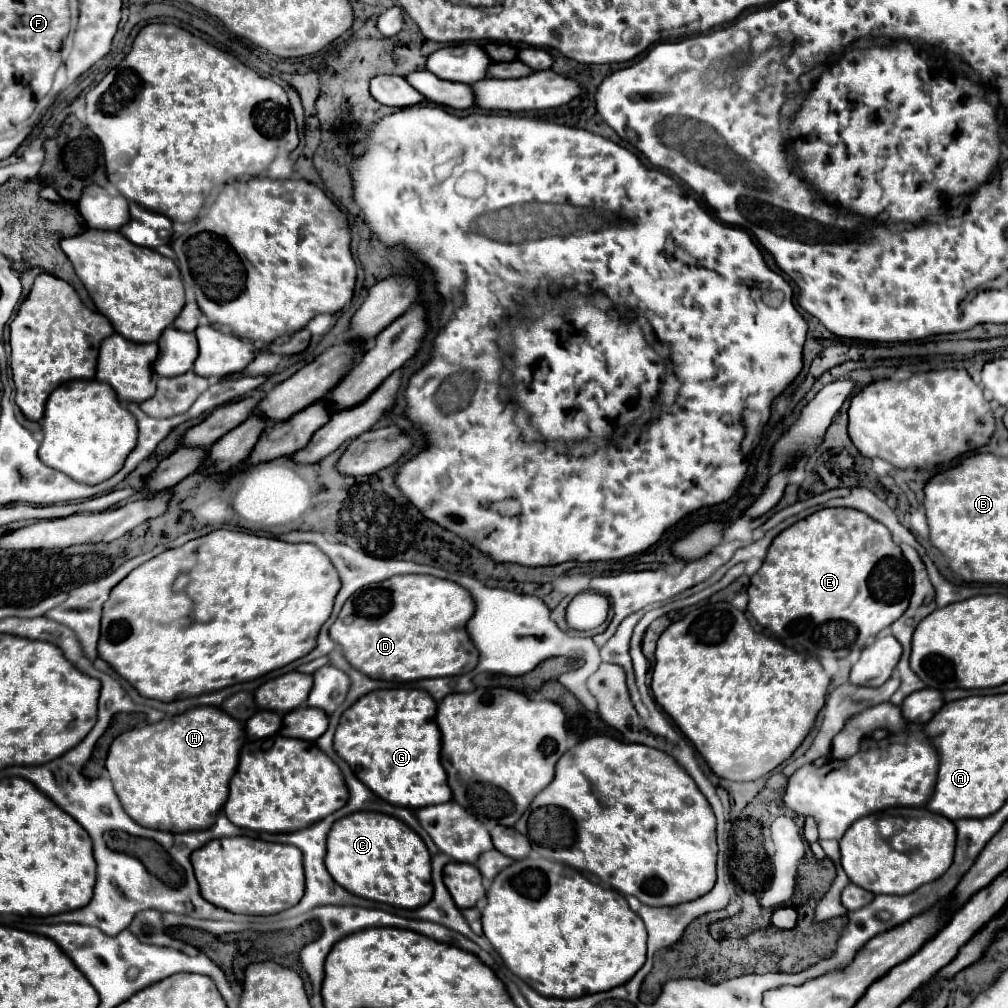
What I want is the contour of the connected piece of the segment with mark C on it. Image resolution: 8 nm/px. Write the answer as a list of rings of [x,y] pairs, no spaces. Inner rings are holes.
[[[375,811],[339,819],[327,837],[327,871],[349,893],[379,903],[417,909],[433,897],[431,855],[423,839],[403,821]]]

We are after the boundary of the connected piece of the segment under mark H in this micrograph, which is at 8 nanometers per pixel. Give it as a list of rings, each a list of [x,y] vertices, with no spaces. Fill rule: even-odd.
[[[195,707],[181,715],[165,717],[159,723],[121,733],[109,747],[109,777],[123,809],[139,825],[169,833],[205,829],[215,823],[217,813],[227,801],[229,781],[235,773],[243,743],[245,729],[241,723],[237,723],[237,719],[225,715],[221,707]]]

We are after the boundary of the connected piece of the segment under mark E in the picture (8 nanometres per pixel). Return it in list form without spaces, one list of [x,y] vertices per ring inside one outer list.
[[[821,509],[773,539],[761,569],[751,577],[747,611],[769,633],[783,637],[779,639],[781,643],[817,659],[843,659],[853,649],[863,649],[867,639],[875,637],[905,613],[911,587],[911,567],[883,523],[857,509]]]

